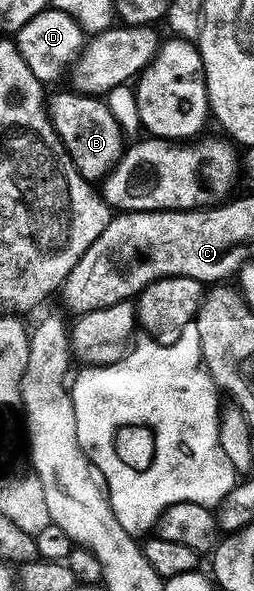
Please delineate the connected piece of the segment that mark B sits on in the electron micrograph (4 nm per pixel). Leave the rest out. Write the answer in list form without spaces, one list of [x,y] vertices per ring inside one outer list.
[[[67,91],[50,96],[49,118],[54,123],[55,132],[61,137],[73,165],[77,165],[81,177],[88,181],[102,181],[123,156],[123,131],[119,128],[114,113],[102,103],[102,98]]]

